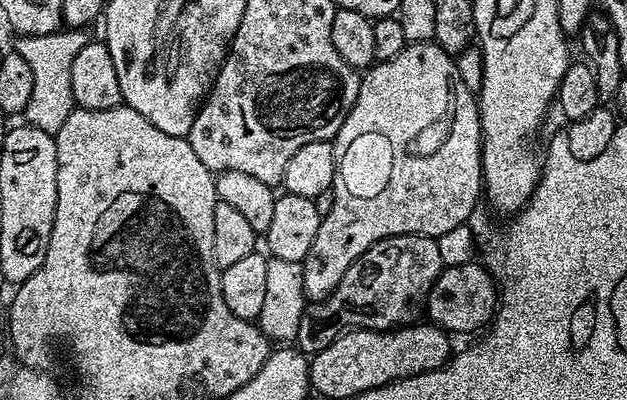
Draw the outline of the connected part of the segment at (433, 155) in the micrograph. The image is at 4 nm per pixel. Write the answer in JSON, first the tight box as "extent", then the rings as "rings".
{"extent":[300,42,484,302],"rings":[[[410,42],[404,50],[400,50],[400,54],[396,54],[396,58],[377,61],[373,66],[365,69],[364,75],[359,79],[356,102],[332,141],[336,154],[332,211],[322,217],[320,230],[316,230],[316,238],[312,241],[312,250],[308,250],[308,254],[300,261],[304,290],[311,301],[321,302],[330,296],[332,290],[336,290],[340,278],[344,278],[348,266],[352,266],[352,262],[356,262],[356,258],[360,258],[360,254],[364,254],[364,250],[368,250],[376,242],[389,236],[433,236],[435,238],[443,236],[448,234],[448,230],[456,230],[456,226],[467,223],[474,209],[479,207],[484,189],[482,186],[482,127],[478,117],[478,101],[472,88],[470,92],[454,60],[457,59],[451,53],[445,52],[438,44]]]}

